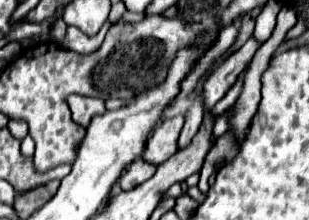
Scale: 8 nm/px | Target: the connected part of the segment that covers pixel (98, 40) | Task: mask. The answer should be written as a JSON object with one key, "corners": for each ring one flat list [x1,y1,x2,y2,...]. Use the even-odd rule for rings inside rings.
{"corners":[[107,19,96,36,86,36,86,34,84,34,82,30,78,30,76,26,70,26,68,32,66,32,66,38,64,38,64,42,60,42,60,46,72,48,74,52,78,50,78,52,82,52,82,54,94,52,94,50,102,44,102,40,104,40,104,36,106,36,110,26,112,26,112,24,110,24]]}

